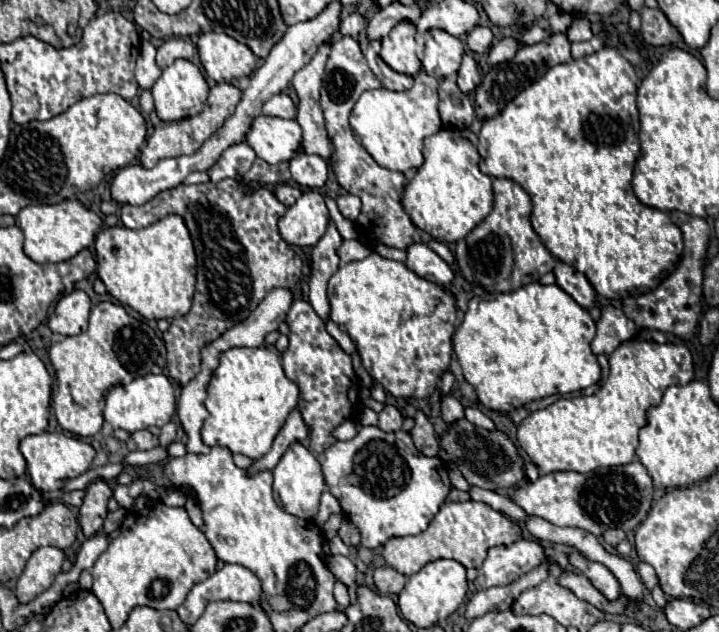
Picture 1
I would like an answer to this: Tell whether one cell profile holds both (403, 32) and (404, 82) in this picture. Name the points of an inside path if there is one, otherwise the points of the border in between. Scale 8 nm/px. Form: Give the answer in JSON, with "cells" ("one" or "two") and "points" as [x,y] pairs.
{"cells":"two","points":[[381,40],[382,50],[380,51],[380,57],[382,57],[384,63],[394,69],[394,71],[404,75],[411,75],[414,78]]}

